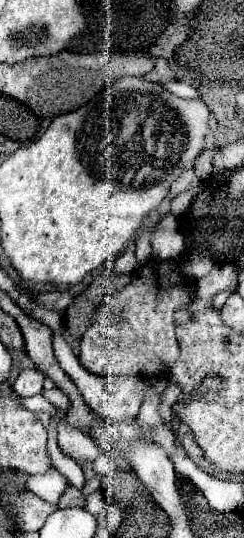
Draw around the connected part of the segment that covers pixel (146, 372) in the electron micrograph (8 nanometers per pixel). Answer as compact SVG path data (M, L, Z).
M148 262L138 270L128 288L108 298L106 306L96 312L92 326L82 338L80 362L86 370L100 376L164 376L168 366L178 358L178 344L174 336L174 312L188 304L188 282L184 284L176 266L168 262Z

